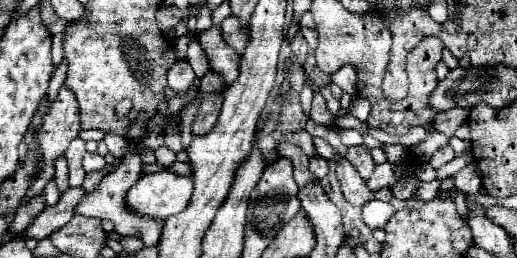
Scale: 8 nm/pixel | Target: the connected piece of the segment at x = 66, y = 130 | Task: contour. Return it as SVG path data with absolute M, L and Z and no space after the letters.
M60 88L58 98L52 102L50 110L44 114L42 124L38 128L38 142L44 152L44 168L40 172L40 182L34 182L34 186L28 188L30 196L26 194L22 198L22 202L30 200L32 196L36 196L44 190L46 182L54 176L56 158L64 154L70 140L76 138L78 132L80 132L78 102L70 90Z

